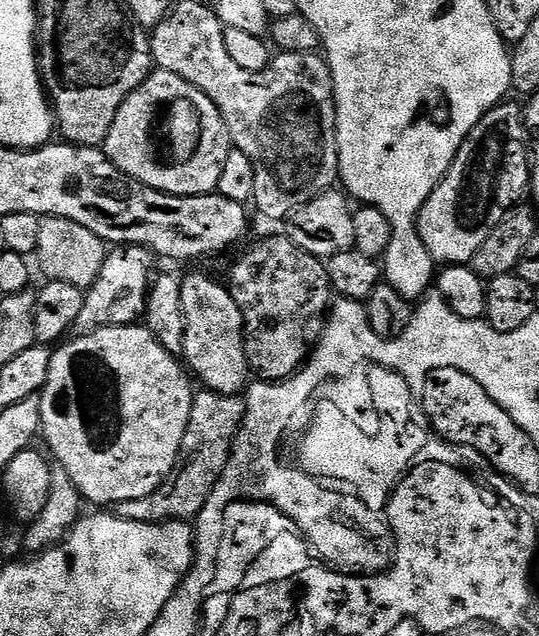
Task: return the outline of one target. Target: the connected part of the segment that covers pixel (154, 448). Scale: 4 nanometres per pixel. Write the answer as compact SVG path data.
M141 324L104 326L93 333L75 336L74 339L75 341L67 340L65 343L59 344L53 350L46 385L40 392L41 436L43 438L46 436L46 445L54 452L55 458L53 457L53 460L62 465L64 471L68 471L72 483L76 483L76 487L89 504L91 501L94 507L116 507L125 501L144 499L148 495L152 495L152 491L160 488L167 475L174 470L174 464L180 451L180 443L184 439L184 431L188 427L188 419L194 402L195 390L190 389L191 378L188 376L183 362L175 354L166 350L156 340L149 328L143 327Z

